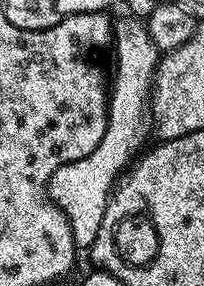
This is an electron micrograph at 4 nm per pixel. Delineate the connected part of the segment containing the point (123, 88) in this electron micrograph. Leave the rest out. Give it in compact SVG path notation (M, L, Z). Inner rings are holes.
M117 18L114 23L116 76L113 74L110 79L106 133L102 141L98 141L98 149L94 149L94 153L62 165L48 182L48 198L70 221L72 236L80 249L90 249L94 245L94 237L98 237L98 229L102 229L102 213L106 213L106 205L122 172L145 146L144 138L150 135L152 81L162 52L150 41L148 28L141 20L123 18Z

